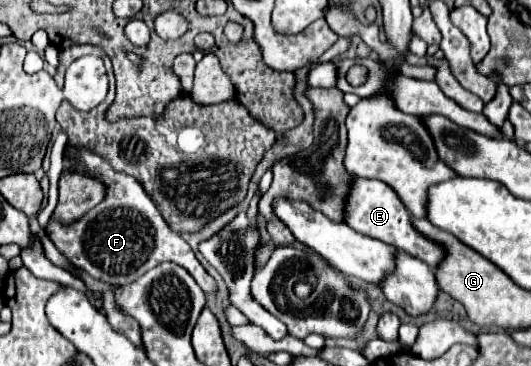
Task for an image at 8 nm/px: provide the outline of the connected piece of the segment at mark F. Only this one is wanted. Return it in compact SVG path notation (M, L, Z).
M67 145L65 157L77 163L67 167L69 171L91 177L105 187L105 199L99 205L95 205L91 211L87 211L83 217L79 217L77 221L61 223L51 217L45 225L47 237L73 265L87 271L97 281L119 287L119 285L133 283L149 269L165 261L171 261L187 269L189 275L197 281L197 285L205 293L215 291L213 277L201 267L193 249L181 239L179 233L169 229L169 225L163 221L155 203L147 197L143 187L131 175L111 169L111 165L101 155L83 147Z

